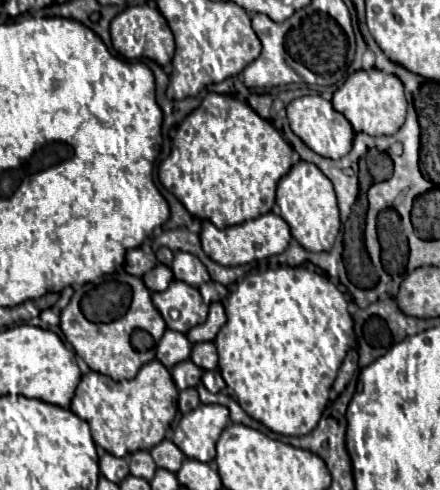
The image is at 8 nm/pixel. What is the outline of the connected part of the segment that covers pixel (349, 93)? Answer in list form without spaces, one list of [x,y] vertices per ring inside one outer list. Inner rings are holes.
[[[376,68],[354,72],[344,82],[344,86],[334,92],[332,106],[340,114],[344,114],[344,118],[352,124],[354,132],[364,132],[370,136],[392,136],[400,130],[406,118],[406,98],[402,82],[396,76]]]

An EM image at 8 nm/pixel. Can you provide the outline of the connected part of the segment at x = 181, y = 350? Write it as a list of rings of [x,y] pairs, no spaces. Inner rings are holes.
[[[166,330],[162,340],[156,346],[156,360],[162,362],[170,370],[172,366],[188,360],[190,352],[192,352],[192,344],[188,342],[188,338],[184,334]]]

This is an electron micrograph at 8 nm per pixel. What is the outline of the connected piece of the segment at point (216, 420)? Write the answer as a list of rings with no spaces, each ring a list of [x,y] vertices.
[[[200,404],[182,416],[172,442],[186,458],[212,462],[216,458],[216,440],[228,424],[228,408],[220,404]]]

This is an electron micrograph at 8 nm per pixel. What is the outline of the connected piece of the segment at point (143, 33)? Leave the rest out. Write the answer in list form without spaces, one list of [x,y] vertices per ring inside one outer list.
[[[148,4],[130,6],[122,14],[118,14],[110,24],[110,34],[112,34],[114,50],[128,60],[148,58],[148,60],[158,62],[160,66],[166,66],[166,64],[170,64],[170,60],[174,56],[174,36],[168,28],[164,16],[156,8],[150,8]]]

